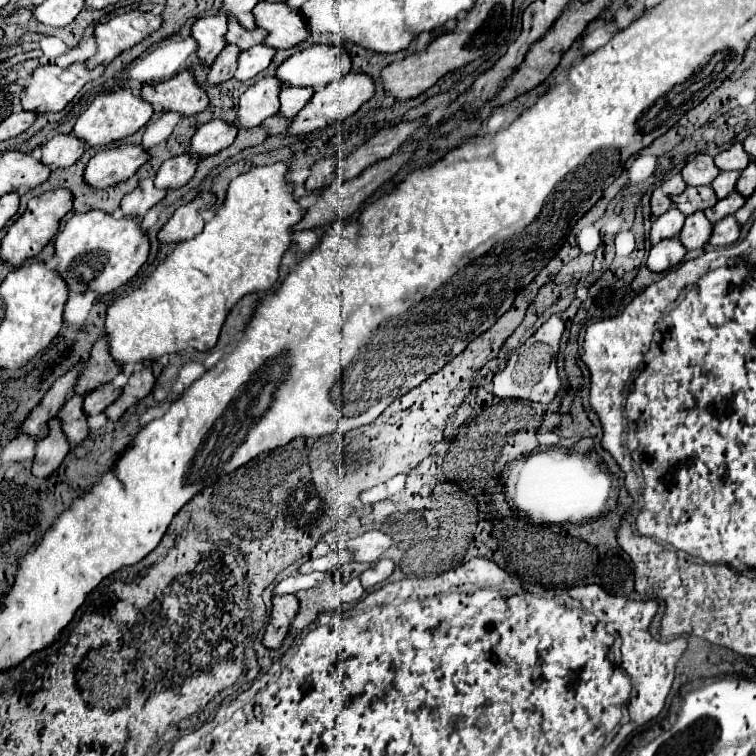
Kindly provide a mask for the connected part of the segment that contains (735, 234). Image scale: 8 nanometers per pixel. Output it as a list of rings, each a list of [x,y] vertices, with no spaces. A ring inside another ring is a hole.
[[[729,215],[729,217],[715,223],[709,243],[715,245],[715,247],[733,245],[739,239],[739,233],[741,233],[741,225],[737,223],[737,219],[733,215]]]

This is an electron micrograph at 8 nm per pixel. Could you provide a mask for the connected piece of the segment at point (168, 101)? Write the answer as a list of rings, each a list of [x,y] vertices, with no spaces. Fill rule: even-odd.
[[[181,71],[163,83],[145,85],[141,99],[161,111],[175,111],[181,117],[197,115],[209,105],[205,91],[197,87],[191,71]]]

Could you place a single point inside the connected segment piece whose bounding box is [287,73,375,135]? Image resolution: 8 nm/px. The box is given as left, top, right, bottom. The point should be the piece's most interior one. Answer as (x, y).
(341, 99)

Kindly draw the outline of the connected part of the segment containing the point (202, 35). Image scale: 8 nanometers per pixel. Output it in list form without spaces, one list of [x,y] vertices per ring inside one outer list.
[[[217,13],[211,17],[201,17],[193,23],[191,37],[197,41],[197,57],[201,65],[209,67],[215,57],[225,47],[225,33],[227,33],[227,15]]]

